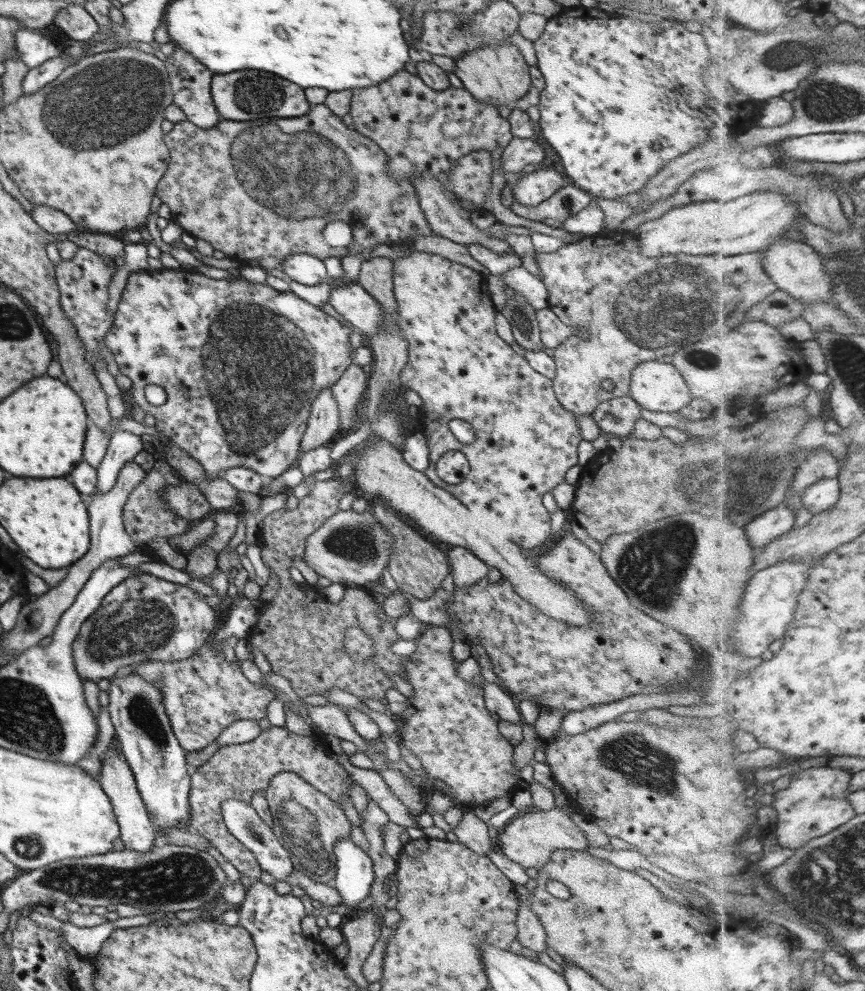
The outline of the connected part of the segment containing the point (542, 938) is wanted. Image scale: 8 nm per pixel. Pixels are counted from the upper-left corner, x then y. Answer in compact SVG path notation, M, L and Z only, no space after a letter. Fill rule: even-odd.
M519 902L517 912L517 940L521 946L534 950L537 954L545 952L546 931L542 927L538 917L531 911L531 906Z

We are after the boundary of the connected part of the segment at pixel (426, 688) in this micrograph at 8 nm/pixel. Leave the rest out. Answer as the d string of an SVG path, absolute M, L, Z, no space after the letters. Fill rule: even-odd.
M428 627L423 637L416 644L416 651L407 658L403 664L403 677L412 686L412 697L407 698L410 704L407 710L398 715L396 722L398 737L395 741L399 747L412 751L414 756L420 759L424 770L432 778L438 778L444 782L448 788L448 795L454 798L459 806L482 806L488 804L499 797L510 795L518 782L520 776L517 772L512 775L511 771L515 765L514 751L512 744L498 731L498 723L492 718L490 712L484 705L484 688L478 688L458 677L458 667L462 662L452 659L454 637L450 631L444 627Z

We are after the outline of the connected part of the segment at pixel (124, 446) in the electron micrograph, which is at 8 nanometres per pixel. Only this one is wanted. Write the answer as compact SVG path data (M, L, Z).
M116 429L112 433L103 462L96 468L98 475L96 495L108 492L117 481L124 464L144 450L140 437L124 429Z

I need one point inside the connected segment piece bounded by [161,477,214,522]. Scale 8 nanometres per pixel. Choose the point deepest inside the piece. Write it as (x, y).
(185, 499)

